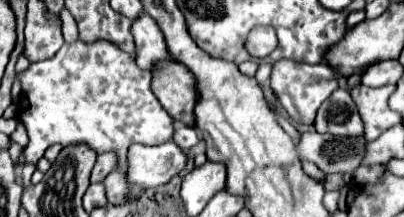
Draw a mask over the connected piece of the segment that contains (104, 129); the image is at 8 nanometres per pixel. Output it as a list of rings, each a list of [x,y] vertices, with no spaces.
[[[110,41],[64,43],[52,59],[32,63],[18,75],[22,81],[18,117],[30,137],[24,149],[26,163],[38,163],[54,143],[62,147],[84,143],[96,155],[112,151],[118,157],[116,171],[126,175],[126,153],[130,145],[162,145],[174,135],[174,119],[150,91],[150,77],[148,71],[142,71],[134,63],[130,53]]]

